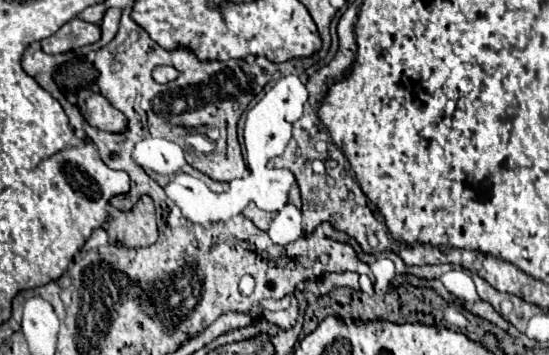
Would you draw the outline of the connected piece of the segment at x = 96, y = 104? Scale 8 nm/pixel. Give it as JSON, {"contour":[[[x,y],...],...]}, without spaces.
{"contour":[[[78,89],[76,93],[78,99],[78,109],[82,117],[92,125],[102,131],[124,131],[126,129],[126,117],[108,103],[106,97],[100,93],[92,93],[90,89]]]}

